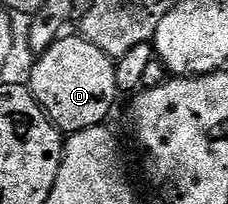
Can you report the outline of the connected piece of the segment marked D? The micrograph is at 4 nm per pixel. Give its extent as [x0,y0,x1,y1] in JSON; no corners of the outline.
[29,35,119,135]

